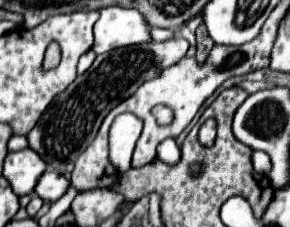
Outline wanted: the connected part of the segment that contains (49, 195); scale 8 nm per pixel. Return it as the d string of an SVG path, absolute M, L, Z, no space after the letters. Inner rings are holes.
M44 172L40 178L40 184L34 188L34 192L48 202L56 202L60 196L66 194L70 186L70 180L58 172Z

